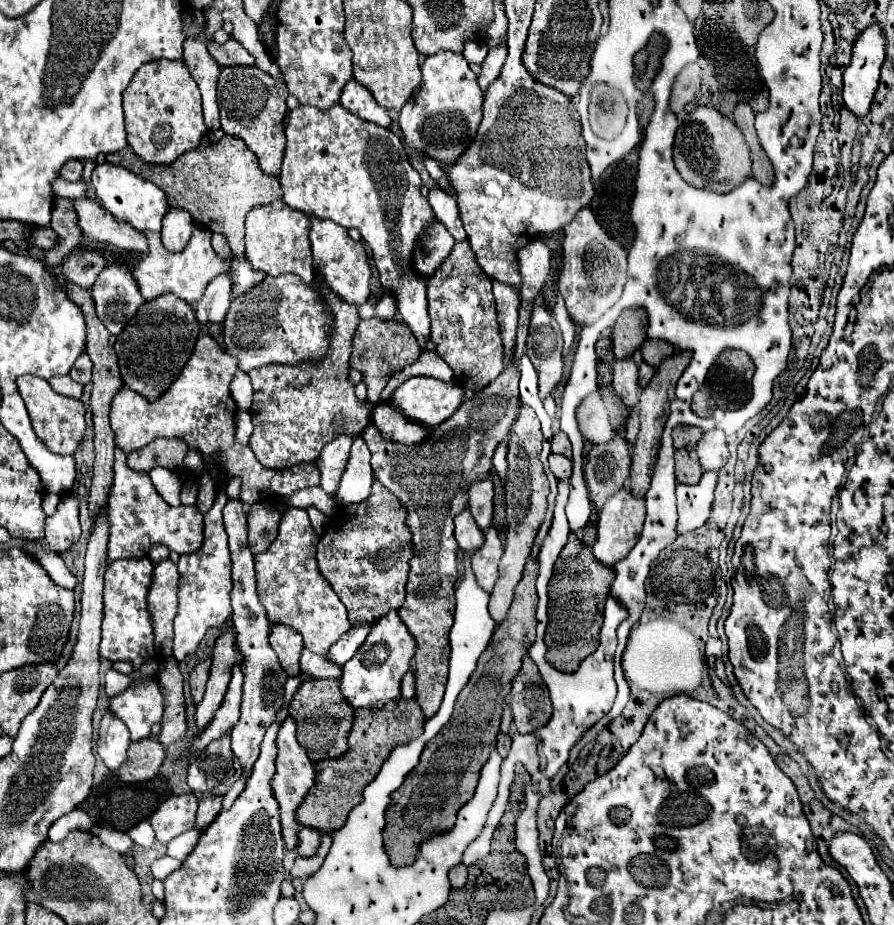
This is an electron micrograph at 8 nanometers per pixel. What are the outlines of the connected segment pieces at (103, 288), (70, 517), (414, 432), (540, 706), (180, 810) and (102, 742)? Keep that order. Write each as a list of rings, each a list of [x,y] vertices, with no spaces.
[[[108,265],[100,277],[96,279],[94,287],[92,287],[92,297],[96,301],[96,313],[98,313],[98,319],[104,323],[104,327],[112,333],[112,335],[118,335],[124,325],[134,317],[136,309],[144,303],[140,291],[138,291],[138,285],[136,281],[132,279],[130,271],[120,267],[120,265]]]
[[[74,495],[62,497],[58,509],[52,517],[46,519],[46,541],[56,551],[66,551],[80,537],[80,521],[78,521],[78,499]]]
[[[378,403],[372,413],[372,423],[382,431],[386,439],[392,439],[402,445],[416,445],[428,439],[430,429],[420,427],[420,423],[408,423],[398,409],[392,409],[388,403]]]
[[[524,657],[520,671],[512,681],[512,691],[506,703],[512,709],[514,725],[520,733],[532,733],[548,723],[552,715],[548,687],[544,685],[540,671],[530,657]]]
[[[172,795],[152,815],[150,825],[160,843],[168,843],[174,837],[194,827],[198,799],[194,795]]]
[[[106,711],[100,721],[98,755],[110,771],[116,771],[126,761],[128,745],[130,745],[128,727]]]

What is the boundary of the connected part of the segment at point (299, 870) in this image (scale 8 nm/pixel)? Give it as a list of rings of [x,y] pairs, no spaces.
[[[323,834],[322,843],[320,843],[318,851],[312,857],[298,857],[294,861],[294,867],[290,869],[290,877],[310,877],[310,875],[314,875],[320,869],[330,845],[332,845],[331,835]]]

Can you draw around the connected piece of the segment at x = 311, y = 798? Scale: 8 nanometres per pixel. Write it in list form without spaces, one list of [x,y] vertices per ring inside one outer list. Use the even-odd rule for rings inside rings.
[[[416,699],[392,701],[380,711],[356,709],[352,729],[348,733],[348,751],[338,759],[324,759],[314,765],[316,779],[298,807],[296,813],[298,825],[312,827],[320,833],[334,833],[336,829],[340,829],[346,823],[350,809],[362,801],[362,789],[380,771],[388,753],[394,747],[410,743],[412,739],[420,737],[424,731],[424,721],[426,721],[424,713],[416,703]],[[336,777],[340,785],[336,785]]]

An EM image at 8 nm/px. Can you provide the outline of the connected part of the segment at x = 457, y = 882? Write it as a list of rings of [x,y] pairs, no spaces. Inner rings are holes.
[[[462,863],[456,865],[456,867],[452,867],[450,873],[448,873],[452,889],[462,889],[466,885],[466,875],[468,875],[468,869]]]

